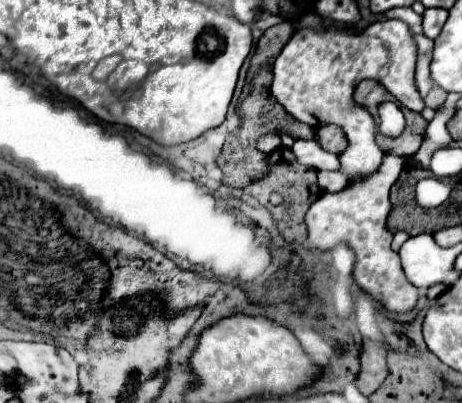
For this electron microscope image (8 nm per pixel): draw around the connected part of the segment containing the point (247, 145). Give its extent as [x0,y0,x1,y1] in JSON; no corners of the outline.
[219,22,315,188]

